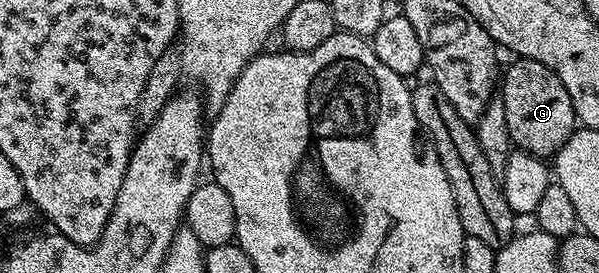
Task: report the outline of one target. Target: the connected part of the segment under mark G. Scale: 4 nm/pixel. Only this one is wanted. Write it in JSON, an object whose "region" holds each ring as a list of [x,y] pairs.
{"region":[[[516,58],[514,62],[501,75],[501,98],[505,105],[505,121],[509,121],[509,137],[518,150],[546,160],[554,157],[577,130],[573,101],[565,85],[561,85],[559,78],[541,65],[541,61]]]}

